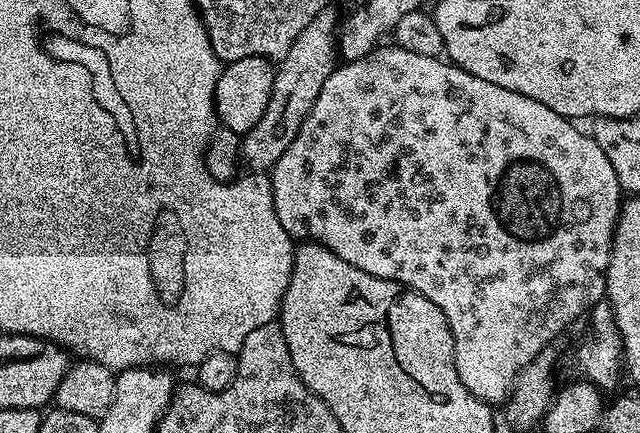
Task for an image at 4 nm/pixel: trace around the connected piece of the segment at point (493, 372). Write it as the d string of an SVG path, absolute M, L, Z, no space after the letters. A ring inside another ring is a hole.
M381 44L358 60L337 65L336 69L332 71L332 75L326 80L326 84L322 84L322 92L318 92L318 100L314 100L314 108L310 108L310 116L306 116L302 128L298 128L298 136L294 136L294 144L290 144L290 148L286 148L286 152L282 152L282 160L278 160L278 164L270 171L272 191L274 192L274 212L278 212L278 220L282 223L282 228L286 228L286 232L293 240L307 240L322 244L326 248L330 248L330 252L334 252L334 256L342 256L342 260L346 260L346 264L354 264L354 268L362 268L362 272L370 272L370 276L401 282L411 290L416 290L422 296L426 296L426 300L438 304L438 308L442 308L442 316L446 316L446 320L450 324L450 332L456 338L456 367L462 384L466 384L466 388L470 388L470 392L474 392L474 396L478 396L478 400L496 408L507 403L508 397L512 395L512 387L516 385L516 377L539 354L545 353L549 349L548 345L552 340L575 318L580 318L583 314L585 317L593 306L597 306L606 298L604 292L606 272L610 264L612 237L616 231L616 221L622 205L622 191L618 184L618 176L614 176L614 167L610 165L610 160L606 160L606 152L602 152L602 148L598 148L591 133L584 131L583 134L576 126L579 125L575 121L558 116L558 112L546 108L546 104L538 104L538 100L530 100L530 96L522 96L522 92L510 92L510 88L498 88L498 84L490 84L490 80L478 80L478 76L470 76L470 72L452 65L443 57L421 56L419 52L406 52L406 48L395 44Z

